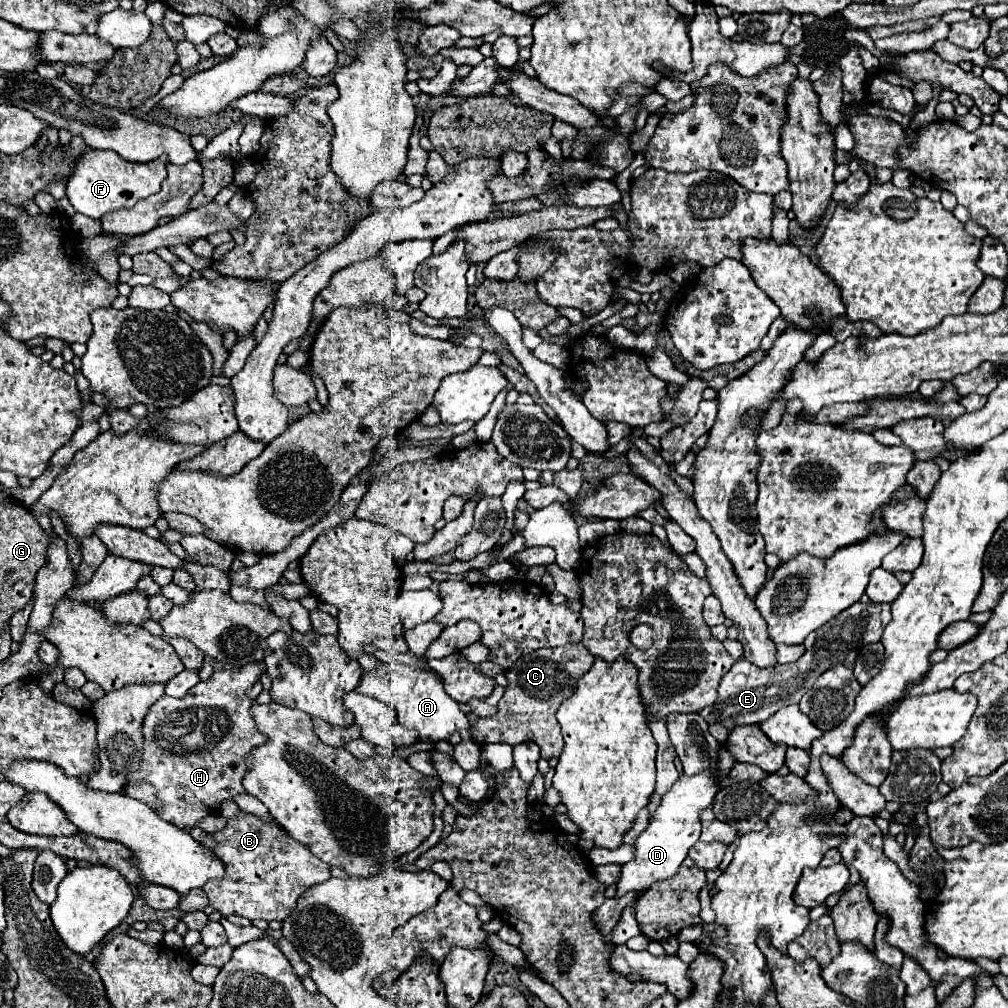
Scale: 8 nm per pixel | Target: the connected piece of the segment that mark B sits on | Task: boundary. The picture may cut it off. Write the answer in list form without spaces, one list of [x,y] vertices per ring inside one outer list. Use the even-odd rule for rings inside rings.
[[[240,812],[236,818],[228,820],[228,824],[222,832],[208,835],[218,842],[214,856],[226,864],[226,874],[220,880],[206,882],[202,886],[202,890],[206,892],[210,906],[216,908],[222,916],[238,914],[238,916],[244,916],[250,920],[262,918],[266,922],[270,922],[270,920],[282,922],[286,916],[290,916],[292,908],[296,908],[296,900],[300,898],[300,894],[306,888],[330,878],[330,866],[324,864],[322,860],[318,860],[314,854],[310,854],[310,850],[304,848],[300,842],[290,838],[276,822],[262,822],[256,816]]]

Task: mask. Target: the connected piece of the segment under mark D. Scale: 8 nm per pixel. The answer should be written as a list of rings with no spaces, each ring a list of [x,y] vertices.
[[[722,748],[720,752],[720,760],[716,764],[716,770],[708,770],[696,776],[680,776],[674,786],[666,792],[666,796],[662,798],[654,818],[650,820],[648,828],[638,836],[634,848],[636,848],[636,856],[632,862],[626,862],[622,866],[622,878],[618,882],[616,888],[616,896],[614,898],[622,898],[624,894],[636,894],[634,902],[626,906],[626,912],[622,912],[616,928],[612,930],[612,942],[614,944],[626,944],[632,936],[640,934],[638,928],[638,920],[634,920],[634,908],[638,898],[642,896],[642,892],[646,892],[646,888],[650,888],[650,884],[658,882],[658,880],[668,880],[670,876],[674,876],[678,872],[678,866],[682,864],[682,860],[688,856],[688,850],[692,844],[698,842],[702,826],[698,820],[700,810],[704,810],[706,806],[712,804],[714,796],[716,796],[716,786],[714,786],[714,778],[718,772],[718,776],[728,776],[730,768],[734,766],[734,756],[726,752],[726,748]]]

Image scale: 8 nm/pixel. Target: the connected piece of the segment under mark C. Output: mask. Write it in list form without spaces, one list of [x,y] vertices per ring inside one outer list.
[[[566,644],[558,648],[540,648],[522,656],[514,668],[506,672],[508,686],[502,700],[498,702],[496,714],[488,718],[478,718],[470,730],[470,736],[478,744],[506,742],[510,746],[534,740],[540,746],[540,756],[550,760],[558,758],[564,748],[564,738],[560,724],[556,720],[556,710],[562,700],[574,694],[578,678],[582,678],[594,664],[594,656],[582,644]]]

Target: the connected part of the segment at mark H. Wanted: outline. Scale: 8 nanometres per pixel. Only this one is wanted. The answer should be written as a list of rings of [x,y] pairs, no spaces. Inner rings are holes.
[[[250,662],[234,670],[226,670],[226,668],[214,670],[214,674],[208,680],[198,682],[194,688],[190,688],[190,692],[184,698],[164,696],[146,714],[142,724],[142,734],[144,734],[142,762],[136,772],[126,776],[128,780],[126,784],[136,784],[136,782],[152,784],[156,788],[156,800],[158,800],[158,808],[154,810],[166,822],[182,830],[190,830],[198,826],[198,822],[202,822],[206,816],[218,812],[222,802],[246,794],[242,786],[242,778],[246,772],[244,756],[252,748],[266,742],[266,736],[256,730],[256,724],[250,716],[250,706],[254,702],[246,696],[246,690],[260,680],[262,672],[264,668],[258,662]]]

